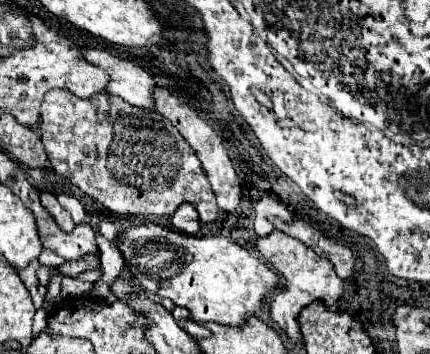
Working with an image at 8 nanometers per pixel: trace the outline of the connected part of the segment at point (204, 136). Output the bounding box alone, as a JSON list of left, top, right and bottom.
[152,87,242,211]

